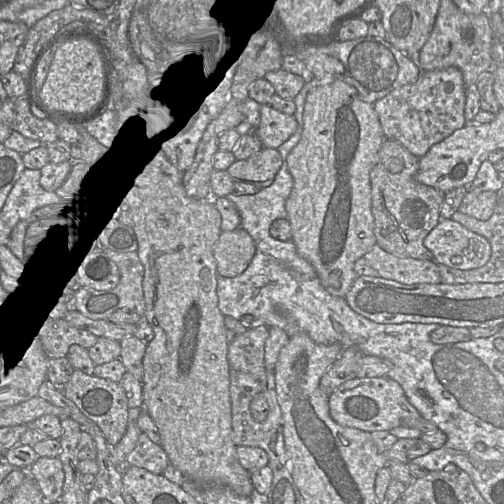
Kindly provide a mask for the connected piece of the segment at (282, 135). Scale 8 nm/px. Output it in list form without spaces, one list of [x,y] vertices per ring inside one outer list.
[[[262,105],[260,122],[254,132],[265,148],[277,149],[287,141],[297,130],[297,121],[294,115],[282,113],[271,105]]]

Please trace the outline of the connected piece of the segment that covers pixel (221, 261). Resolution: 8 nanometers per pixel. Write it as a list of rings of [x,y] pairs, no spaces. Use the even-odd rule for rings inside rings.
[[[242,228],[222,231],[214,246],[218,275],[234,278],[242,274],[251,263],[255,252],[252,237]]]

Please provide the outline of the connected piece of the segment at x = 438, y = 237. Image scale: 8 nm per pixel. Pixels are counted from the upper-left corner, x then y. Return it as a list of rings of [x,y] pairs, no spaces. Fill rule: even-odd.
[[[441,219],[424,238],[424,246],[432,253],[433,260],[450,268],[470,270],[480,268],[488,263],[491,257],[489,241],[453,219]]]

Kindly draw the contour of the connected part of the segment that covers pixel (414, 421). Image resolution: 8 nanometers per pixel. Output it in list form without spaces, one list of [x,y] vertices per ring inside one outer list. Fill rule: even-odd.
[[[388,376],[350,379],[331,393],[328,402],[330,416],[335,422],[369,433],[390,431],[398,426],[416,428],[422,433],[431,433],[438,429],[435,423],[421,416],[419,411],[408,401],[401,385]]]

